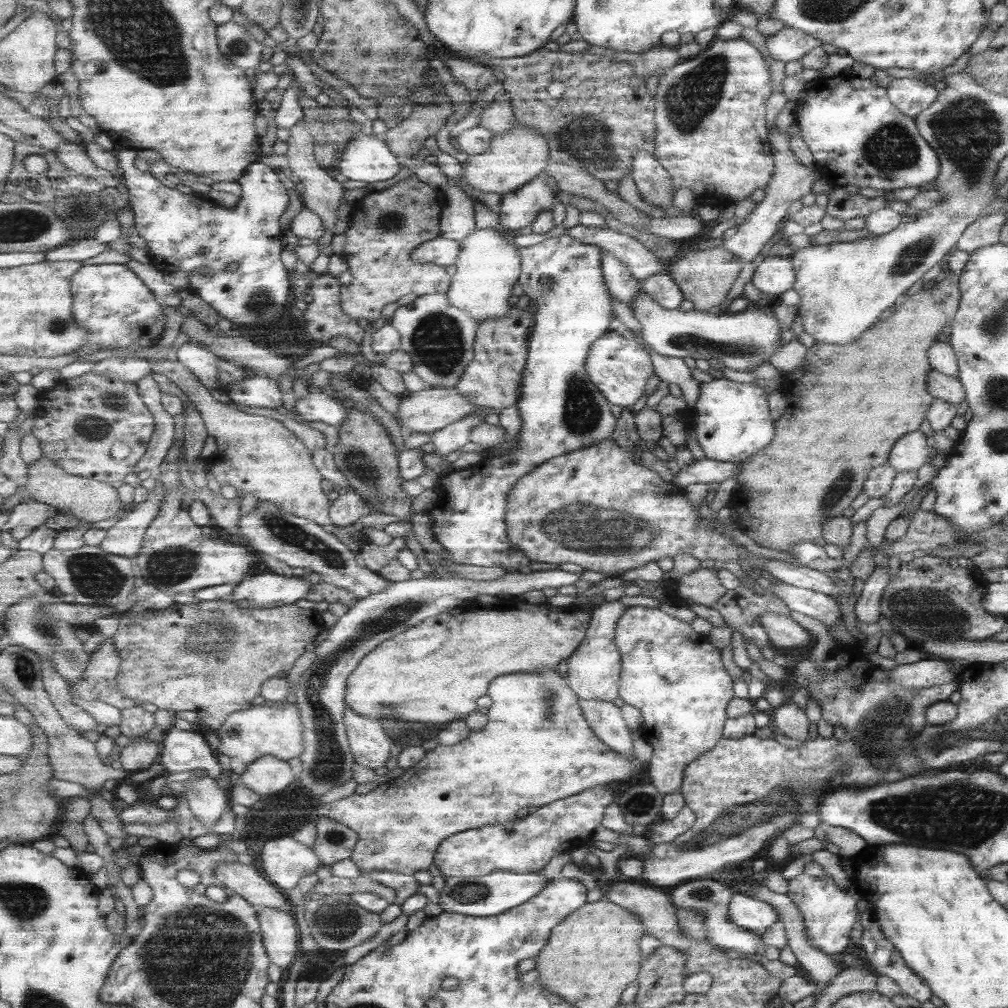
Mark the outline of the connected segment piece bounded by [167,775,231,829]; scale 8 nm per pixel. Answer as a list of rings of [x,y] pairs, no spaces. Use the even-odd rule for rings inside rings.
[[[205,775],[191,782],[172,782],[167,786],[172,795],[186,794],[192,814],[210,829],[227,810],[227,802],[231,802],[228,787]]]

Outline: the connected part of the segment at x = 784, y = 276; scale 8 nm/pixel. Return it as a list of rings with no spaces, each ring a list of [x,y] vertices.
[[[771,253],[766,256],[753,271],[751,277],[751,283],[759,290],[763,297],[771,298],[773,296],[778,296],[782,292],[792,288],[794,283],[794,270],[789,257],[781,258],[778,255]]]

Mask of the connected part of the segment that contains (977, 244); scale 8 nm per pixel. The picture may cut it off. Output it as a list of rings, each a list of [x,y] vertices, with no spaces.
[[[999,207],[988,215],[981,215],[970,222],[957,239],[955,248],[965,252],[973,252],[977,248],[991,246],[1000,237],[999,231],[1005,220],[1005,209]]]

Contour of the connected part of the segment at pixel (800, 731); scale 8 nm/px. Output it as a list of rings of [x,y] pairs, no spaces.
[[[787,700],[781,706],[773,709],[773,720],[770,726],[775,733],[781,733],[791,741],[803,742],[807,739],[808,723],[804,708]]]

